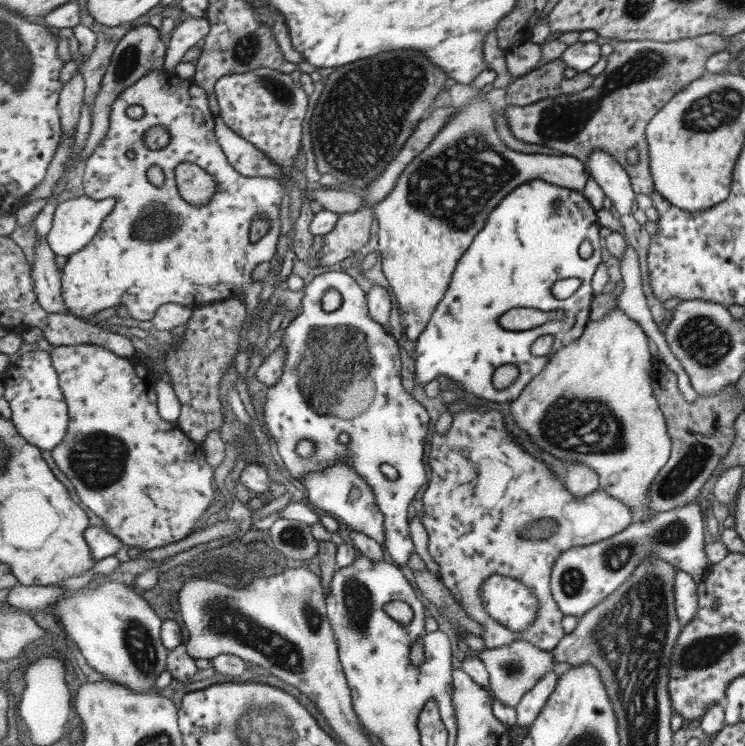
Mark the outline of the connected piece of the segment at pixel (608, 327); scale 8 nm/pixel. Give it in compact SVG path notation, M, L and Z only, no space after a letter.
M616 307L615 310L609 312L598 321L589 321L588 327L585 329L584 335L579 340L574 340L565 348L562 348L546 366L546 370L534 379L517 400L510 404L510 413L513 422L522 428L528 436L531 436L533 444L537 444L539 448L543 448L545 452L557 456L559 460L563 460L565 464L585 464L594 470L599 476L599 487L605 489L611 496L624 501L626 505L632 506L634 512L634 522L644 521L651 515L655 515L655 509L646 506L646 490L650 482L655 478L659 469L667 462L670 455L670 438L665 428L663 412L660 411L657 396L653 389L653 373L651 373L651 356L649 356L649 346L647 346L647 335L643 325L633 320L623 308Z

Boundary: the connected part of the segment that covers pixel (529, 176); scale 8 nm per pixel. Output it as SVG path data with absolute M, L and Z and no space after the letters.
M475 99L461 107L429 148L417 156L417 160L413 160L391 194L375 204L375 218L378 222L376 250L382 258L384 276L396 296L399 320L406 336L410 340L419 340L447 294L465 250L473 244L475 236L485 228L489 215L507 194L511 194L521 184L537 179L560 185L563 189L582 192L589 178L591 176L587 164L573 155L529 154L517 152L505 145L505 141L497 134L497 126L493 122L493 106L488 101Z

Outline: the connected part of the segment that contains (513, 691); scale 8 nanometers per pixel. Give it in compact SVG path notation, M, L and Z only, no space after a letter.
M515 641L513 644L481 651L478 654L490 674L490 694L507 706L517 706L525 696L549 671L555 668L555 655L527 641Z

